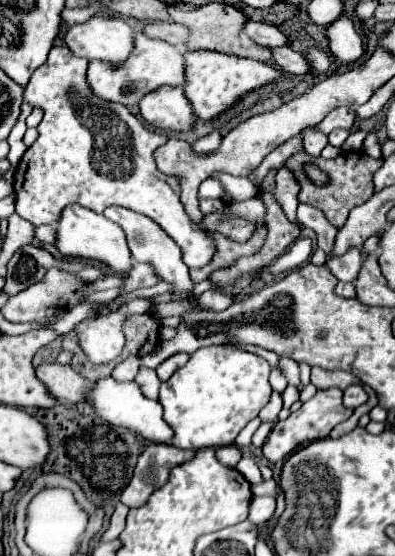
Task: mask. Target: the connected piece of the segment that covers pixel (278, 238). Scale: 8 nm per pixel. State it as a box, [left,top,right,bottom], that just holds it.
[209,171,299,289]

